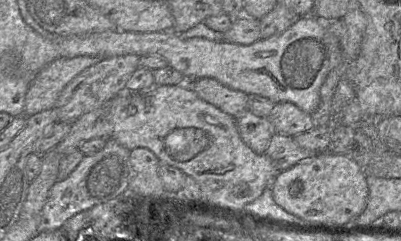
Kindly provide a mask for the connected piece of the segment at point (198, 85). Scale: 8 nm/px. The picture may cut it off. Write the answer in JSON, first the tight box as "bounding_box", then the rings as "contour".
{"bounding_box":[192,78,249,118],"contour":[[[201,78],[194,80],[192,89],[202,100],[214,105],[234,118],[239,118],[249,111],[248,94],[229,88],[216,79]]]}

